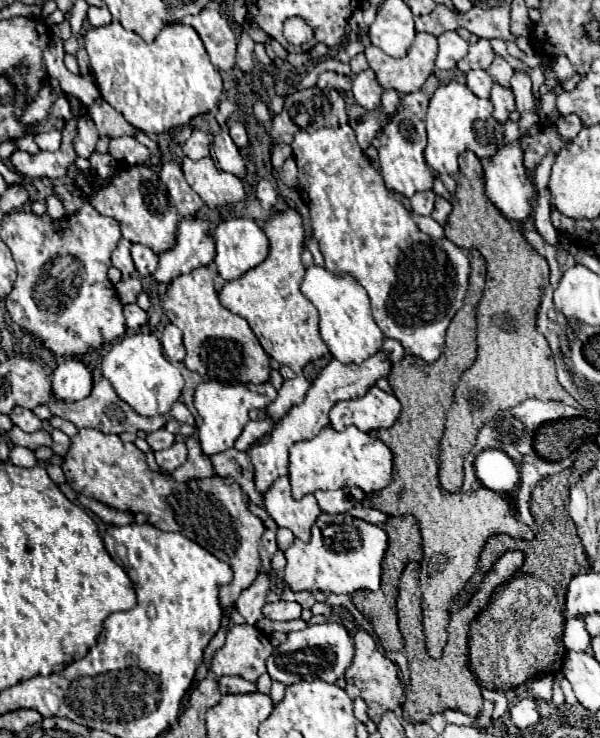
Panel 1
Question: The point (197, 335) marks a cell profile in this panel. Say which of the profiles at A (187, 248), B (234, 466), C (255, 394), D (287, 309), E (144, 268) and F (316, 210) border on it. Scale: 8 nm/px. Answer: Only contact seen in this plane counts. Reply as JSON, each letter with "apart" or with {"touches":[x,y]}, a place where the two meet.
{"A":{"touches":[187,273]},"B":"apart","C":{"touches":[235,383]},"D":{"touches":[247,323]},"E":"apart","F":"apart"}

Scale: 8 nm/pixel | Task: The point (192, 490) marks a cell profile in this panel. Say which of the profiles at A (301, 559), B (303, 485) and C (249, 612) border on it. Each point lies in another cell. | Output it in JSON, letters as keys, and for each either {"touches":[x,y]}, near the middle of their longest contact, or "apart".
{"A":"apart","B":"apart","C":{"touches":[247,587]}}

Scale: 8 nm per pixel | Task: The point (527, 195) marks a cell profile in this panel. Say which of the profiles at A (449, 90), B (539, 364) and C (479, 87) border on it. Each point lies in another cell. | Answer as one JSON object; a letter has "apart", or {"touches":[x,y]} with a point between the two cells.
{"A":{"touches":[494,152]},"B":{"touches":[491,200]},"C":"apart"}

